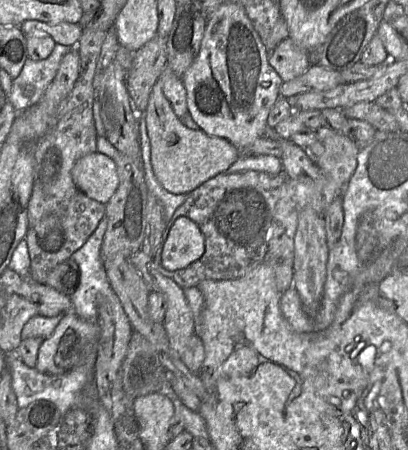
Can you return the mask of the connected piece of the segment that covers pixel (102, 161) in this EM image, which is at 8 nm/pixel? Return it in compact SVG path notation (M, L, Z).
M97 151L76 161L72 168L72 179L78 190L104 205L119 183L115 161Z

